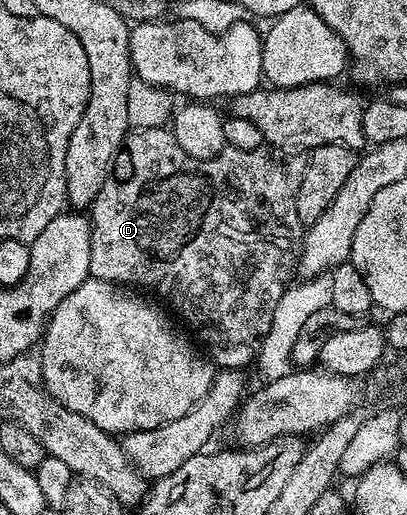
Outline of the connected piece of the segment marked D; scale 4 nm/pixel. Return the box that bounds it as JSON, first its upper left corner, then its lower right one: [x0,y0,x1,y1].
[89,128,305,370]

